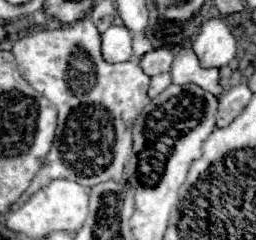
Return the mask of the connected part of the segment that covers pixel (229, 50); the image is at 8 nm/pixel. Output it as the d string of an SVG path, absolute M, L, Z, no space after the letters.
M211 18L203 22L191 46L197 52L201 64L205 64L205 68L227 66L237 52L235 38L221 18Z

